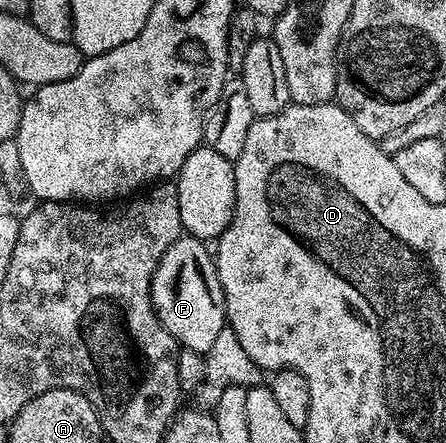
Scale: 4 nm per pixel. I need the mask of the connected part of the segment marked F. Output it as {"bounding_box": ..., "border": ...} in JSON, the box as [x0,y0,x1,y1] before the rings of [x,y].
{"bounding_box":[151,237,227,353],"border":[[[181,237],[176,243],[169,245],[169,249],[165,249],[165,257],[161,257],[161,261],[153,273],[151,300],[161,325],[165,325],[165,329],[169,329],[169,333],[180,348],[205,353],[209,349],[209,345],[213,345],[213,341],[217,341],[217,333],[221,333],[221,329],[227,326],[225,293],[221,281],[217,277],[212,252],[204,240]]]}

